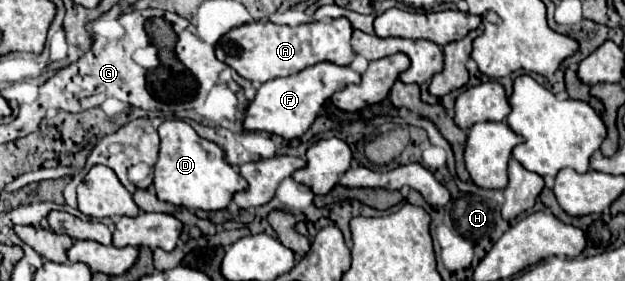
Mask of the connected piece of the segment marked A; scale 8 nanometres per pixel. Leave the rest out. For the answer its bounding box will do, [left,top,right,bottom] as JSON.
[215,17,355,83]

